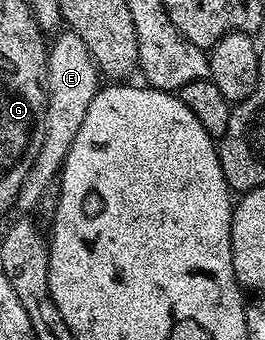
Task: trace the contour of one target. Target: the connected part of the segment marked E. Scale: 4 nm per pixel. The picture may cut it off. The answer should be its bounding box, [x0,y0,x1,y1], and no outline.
[16,29,100,212]

